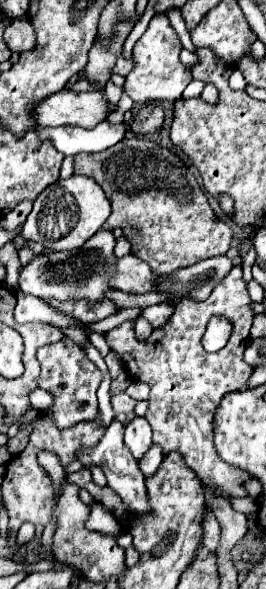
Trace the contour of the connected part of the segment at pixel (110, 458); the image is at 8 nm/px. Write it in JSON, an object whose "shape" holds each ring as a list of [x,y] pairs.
{"shape":[[[114,420],[108,428],[106,428],[106,434],[104,438],[100,440],[100,444],[92,450],[84,450],[84,452],[78,452],[78,458],[84,462],[84,466],[90,466],[90,464],[98,464],[102,466],[102,470],[106,472],[106,480],[108,480],[108,486],[120,494],[120,498],[132,508],[132,512],[136,514],[148,514],[150,512],[150,506],[148,506],[148,498],[146,498],[146,486],[144,486],[144,474],[140,472],[138,468],[138,462],[132,460],[132,452],[128,452],[128,446],[124,444],[124,424]]]}

